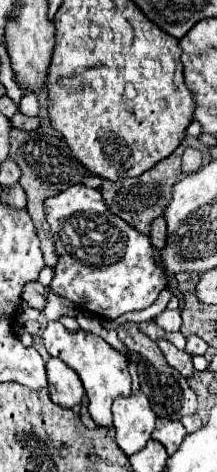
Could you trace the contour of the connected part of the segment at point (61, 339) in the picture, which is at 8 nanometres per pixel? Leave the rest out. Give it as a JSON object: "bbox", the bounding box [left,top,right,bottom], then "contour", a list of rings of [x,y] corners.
{"bbox":[44,321,130,429],"contour":[[[58,321],[46,325],[46,329],[44,329],[44,347],[50,353],[50,357],[62,359],[82,379],[82,385],[84,385],[86,397],[88,397],[88,413],[94,419],[94,423],[98,427],[112,429],[110,407],[112,407],[114,399],[130,395],[130,373],[128,373],[126,357],[120,355],[116,349],[112,349],[102,337],[86,333],[86,331],[68,333],[62,327],[62,323],[58,323]]]}

